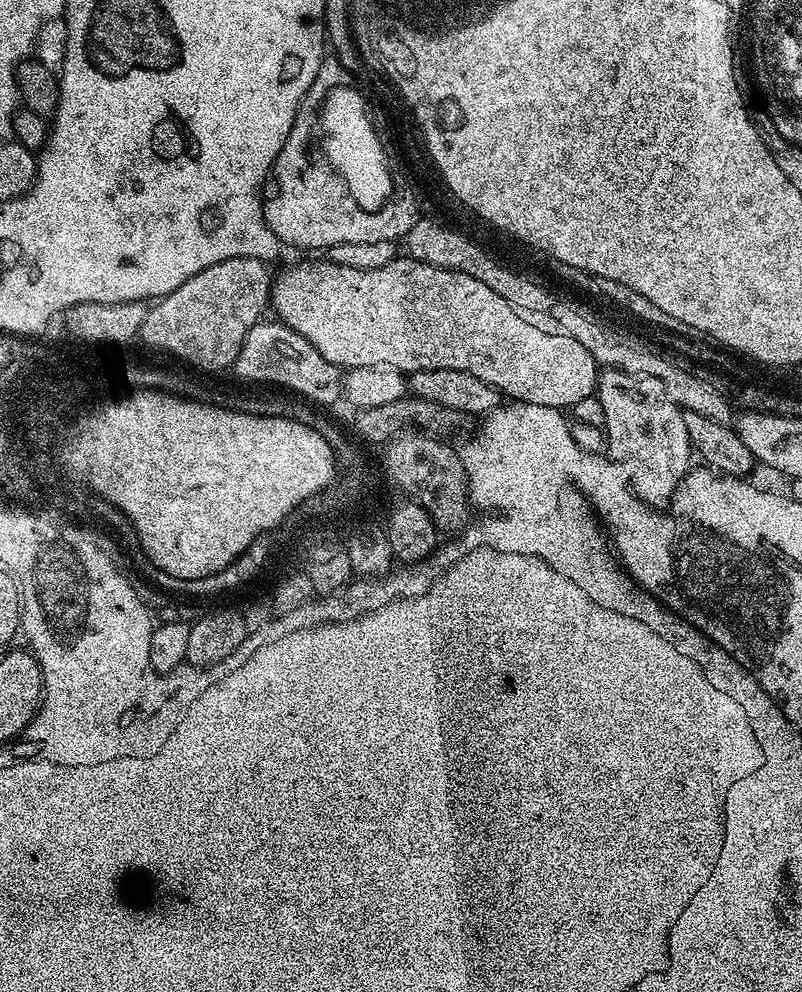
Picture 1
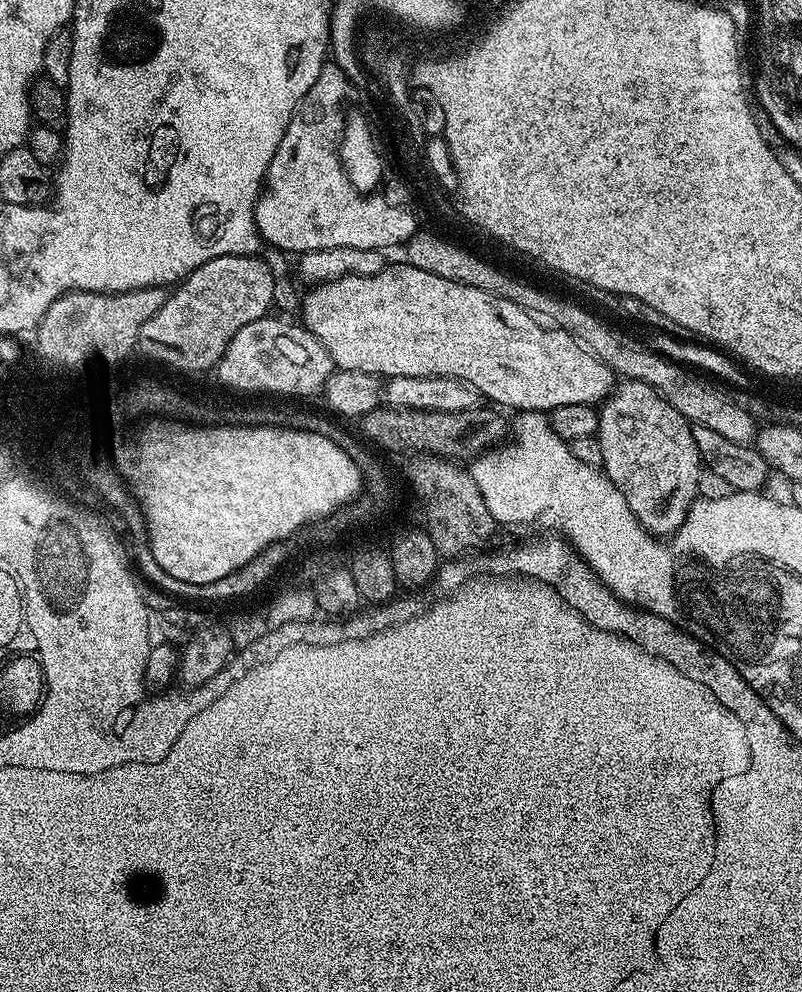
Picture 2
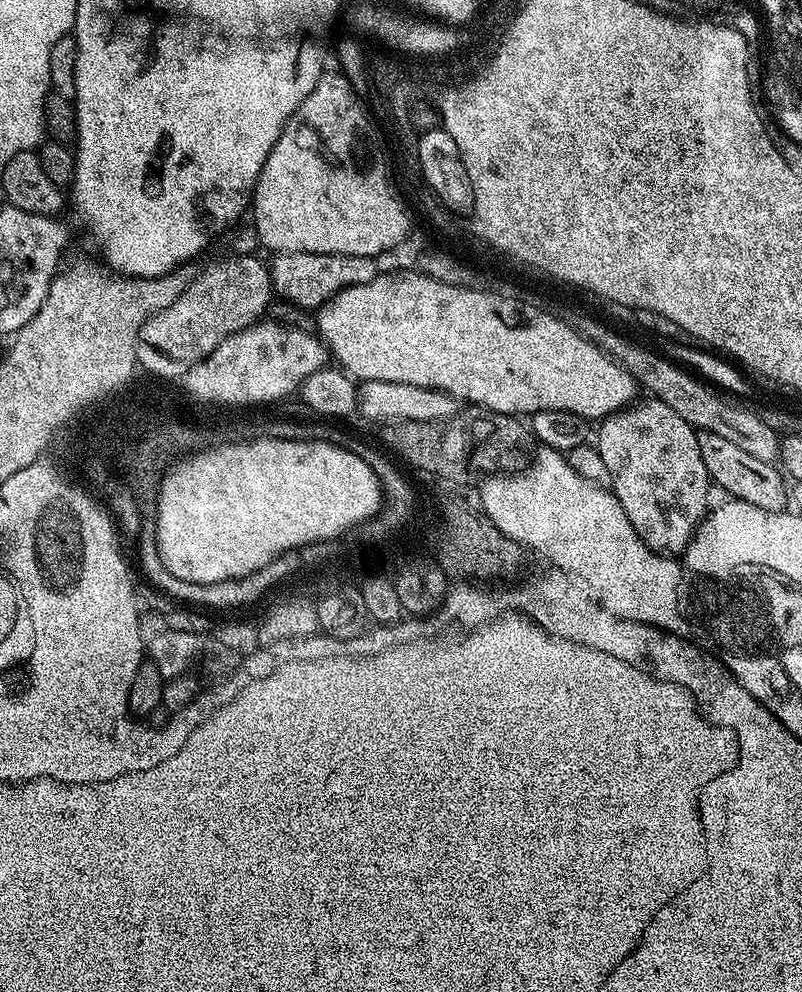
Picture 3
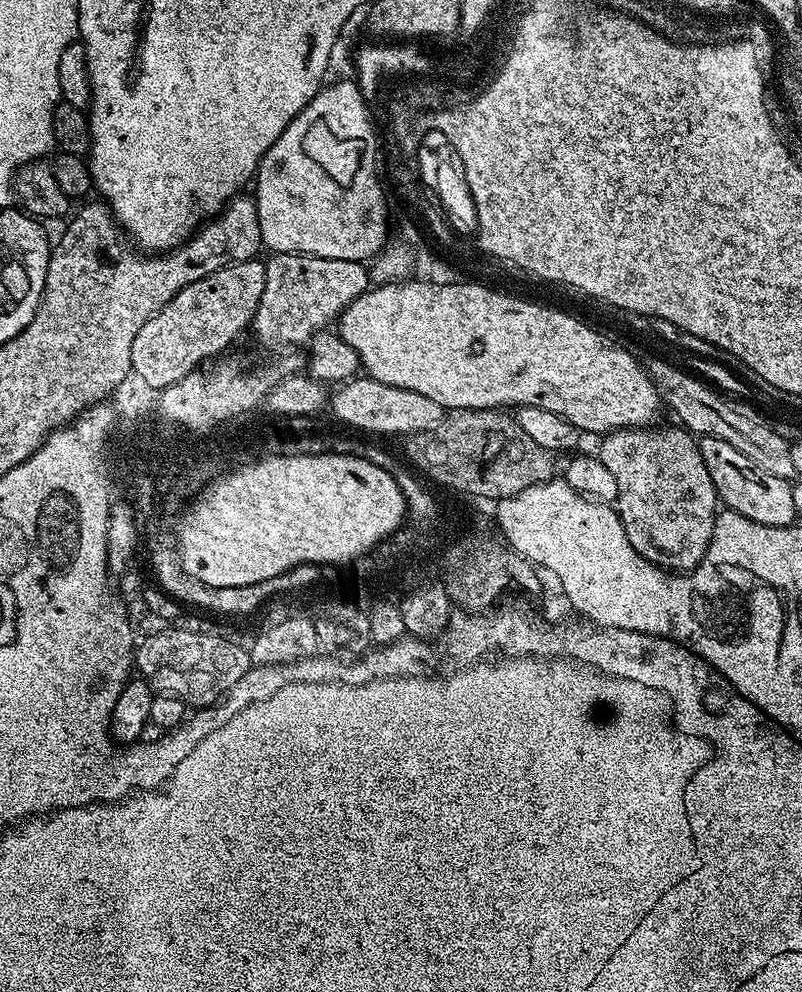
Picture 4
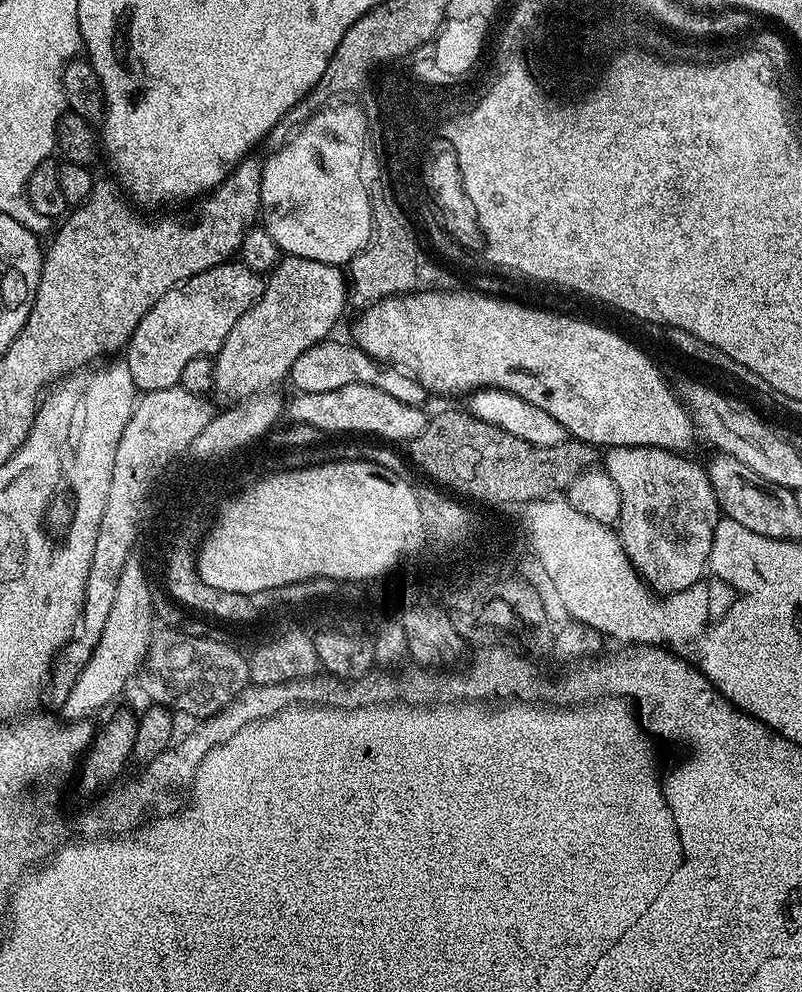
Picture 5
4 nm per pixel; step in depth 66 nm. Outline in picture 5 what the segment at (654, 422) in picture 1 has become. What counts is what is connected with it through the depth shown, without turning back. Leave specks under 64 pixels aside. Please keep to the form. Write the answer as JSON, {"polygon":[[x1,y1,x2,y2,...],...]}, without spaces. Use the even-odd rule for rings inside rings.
{"polygon":[[616,447,607,449,605,456,605,471,618,486,622,503,616,526,620,544,645,584,657,595,665,596,688,589,703,579,713,548,714,530,722,518,707,469,683,453,666,451,660,447]]}

